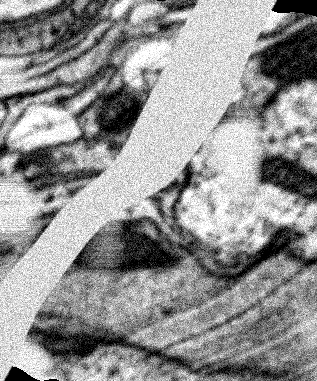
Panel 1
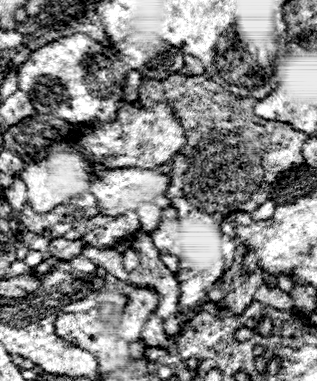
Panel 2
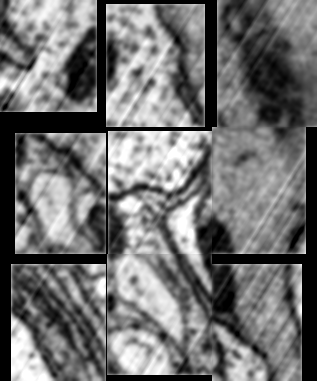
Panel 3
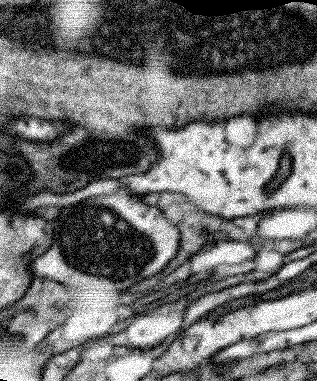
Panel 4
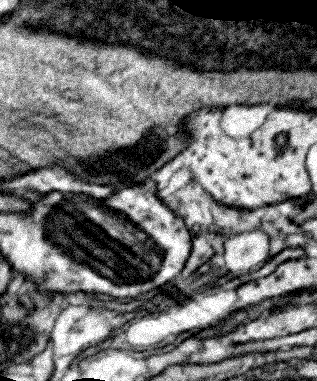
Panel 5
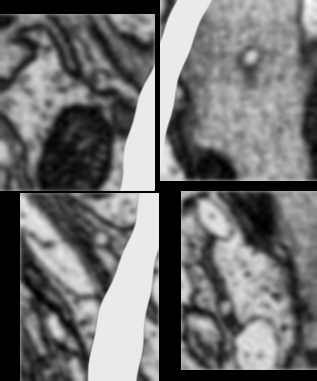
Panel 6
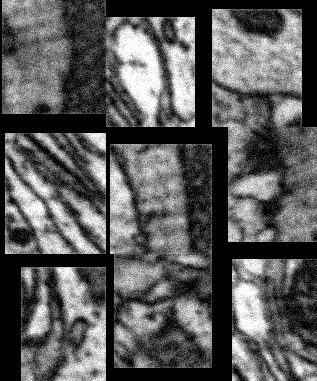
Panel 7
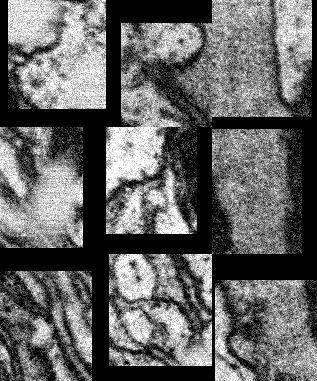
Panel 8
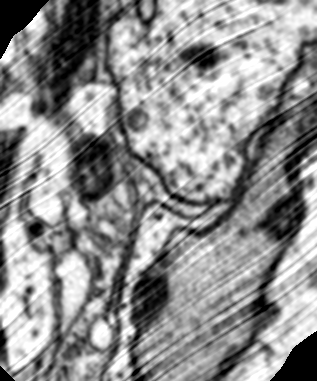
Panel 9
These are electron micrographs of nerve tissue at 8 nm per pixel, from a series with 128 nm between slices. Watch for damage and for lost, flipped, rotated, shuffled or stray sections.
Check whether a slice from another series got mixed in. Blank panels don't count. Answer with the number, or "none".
2

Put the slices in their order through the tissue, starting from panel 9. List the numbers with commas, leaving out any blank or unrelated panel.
9, 3, 1, 8, 6, 5, 4, 7

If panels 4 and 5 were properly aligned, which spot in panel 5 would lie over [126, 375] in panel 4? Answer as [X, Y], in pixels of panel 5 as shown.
[128, 377]

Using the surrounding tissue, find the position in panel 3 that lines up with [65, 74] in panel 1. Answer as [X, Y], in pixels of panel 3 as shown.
[88, 293]

